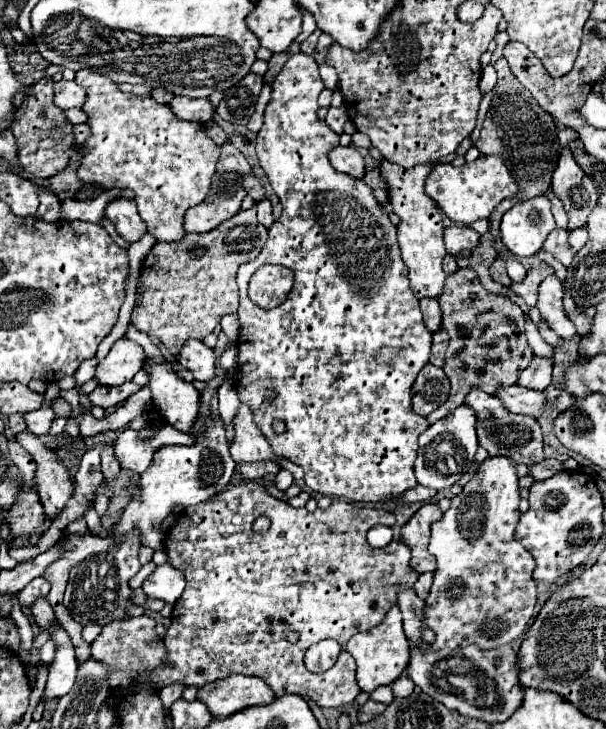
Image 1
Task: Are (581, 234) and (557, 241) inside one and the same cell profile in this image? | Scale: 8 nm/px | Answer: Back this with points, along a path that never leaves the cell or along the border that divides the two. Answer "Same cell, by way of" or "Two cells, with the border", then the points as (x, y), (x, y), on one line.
Two cells, with the border (568, 232), (568, 242), (571, 246), (571, 249), (574, 251), (574, 254)

